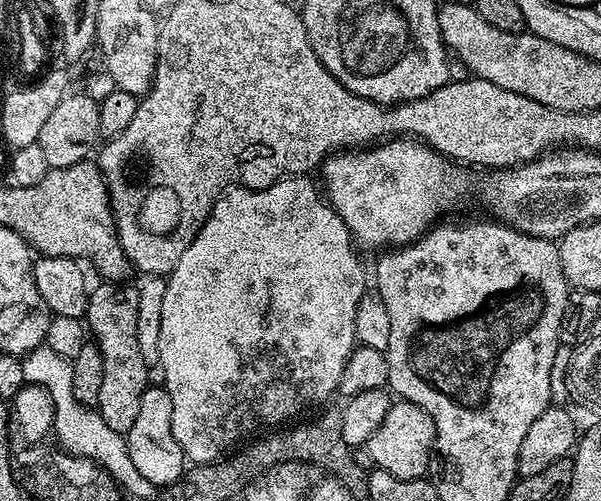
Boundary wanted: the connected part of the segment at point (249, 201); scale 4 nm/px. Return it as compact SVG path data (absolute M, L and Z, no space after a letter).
M306 174L288 176L277 180L275 184L267 184L265 186L234 186L223 192L222 195L214 201L210 216L204 222L204 226L192 238L188 250L184 250L184 254L180 254L180 262L176 262L176 266L168 274L166 289L164 290L164 307L160 313L160 358L158 359L158 363L160 365L160 373L162 372L163 378L166 379L163 380L164 387L168 390L168 394L172 398L172 434L176 434L176 442L180 442L182 455L186 457L191 465L201 466L204 464L213 464L223 459L231 450L237 449L243 442L257 437L268 424L274 424L274 420L282 420L282 417L291 416L291 413L298 412L300 408L314 404L317 400L323 400L324 398L333 396L339 391L340 378L348 366L348 358L354 352L358 344L356 306L360 306L360 298L366 295L368 285L366 285L366 272L362 269L362 260L358 257L358 255L360 255L359 249L356 247L354 239L350 237L350 231L344 222L344 218L340 218L338 211L324 199L319 185L317 188L310 179L311 177Z

